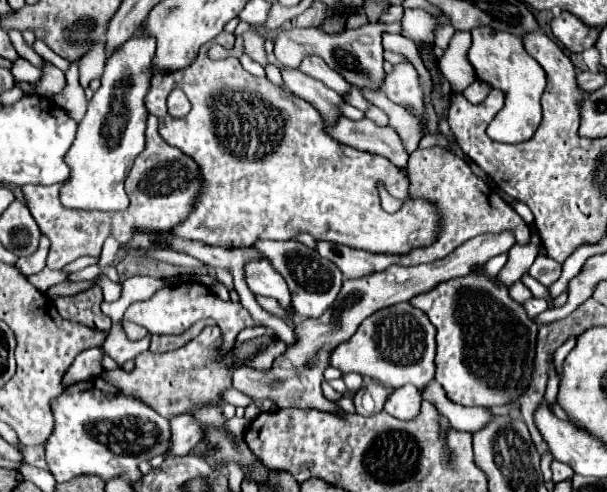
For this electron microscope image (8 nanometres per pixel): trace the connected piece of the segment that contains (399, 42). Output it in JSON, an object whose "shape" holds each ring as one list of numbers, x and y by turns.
{"shape":[[388,34,382,38,382,44,384,44,384,50,390,50,394,54,402,54,406,56,408,60,415,66,418,76,420,76,420,84,422,84,422,90,424,94,430,94,430,74,426,70,421,58,416,52,416,46,414,46,414,40,410,42,406,36,402,34]]}

